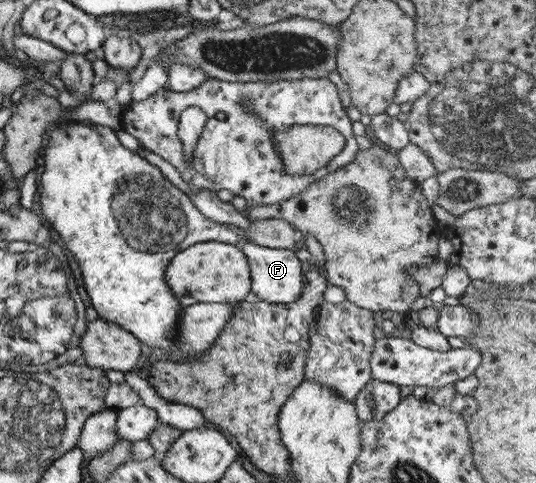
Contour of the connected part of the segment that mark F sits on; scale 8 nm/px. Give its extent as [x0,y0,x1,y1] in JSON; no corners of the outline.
[239,240,303,305]

